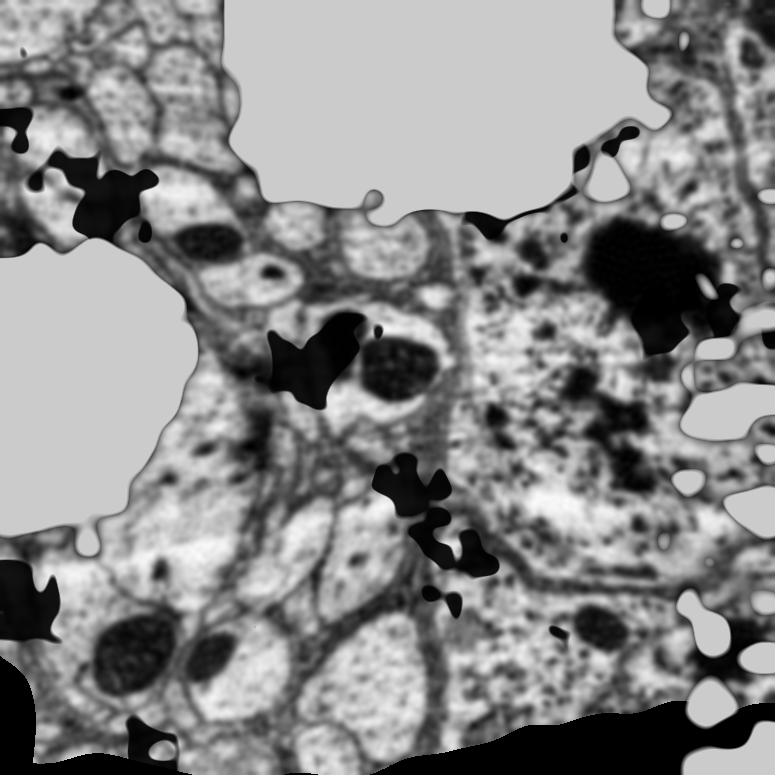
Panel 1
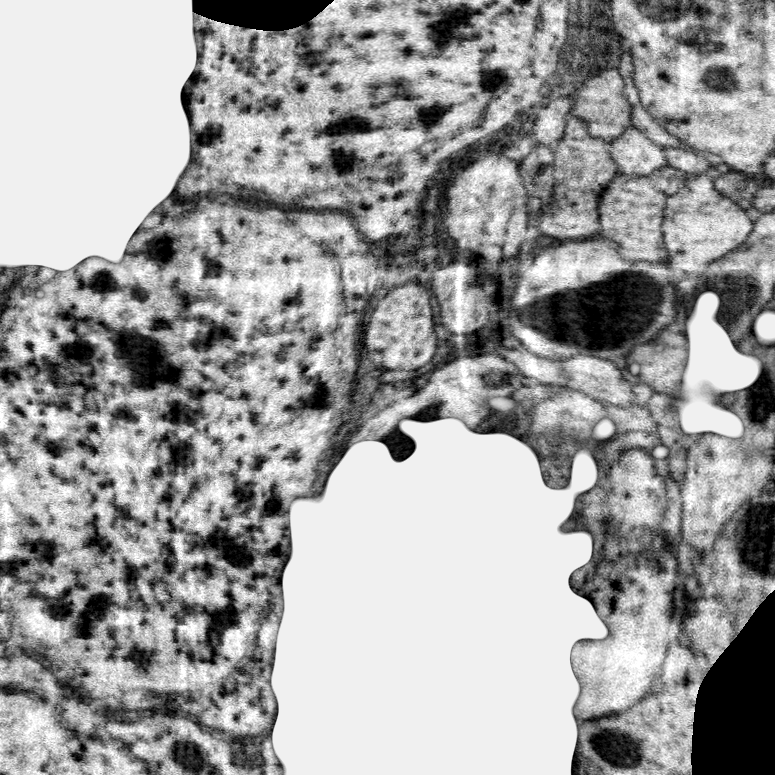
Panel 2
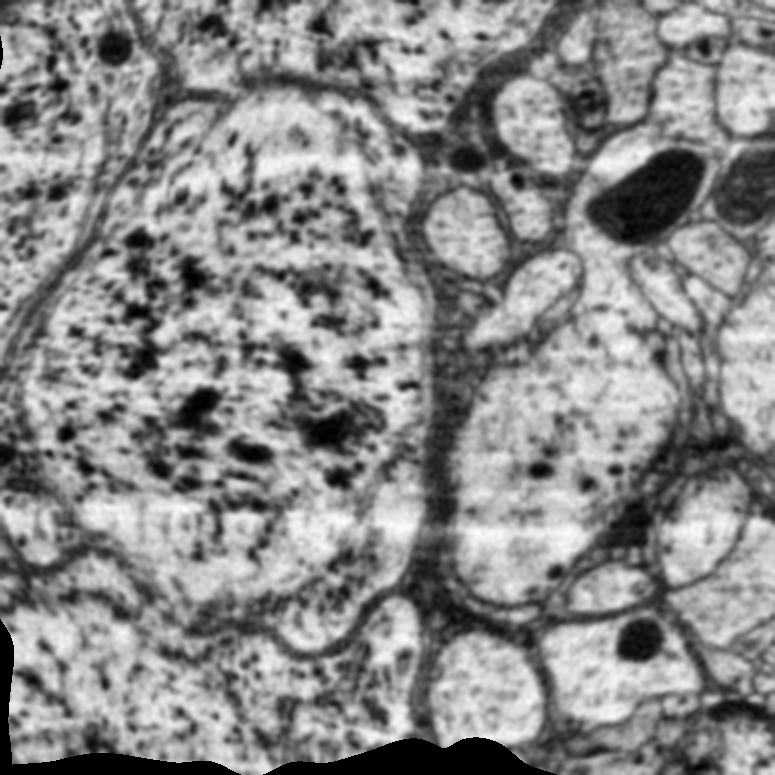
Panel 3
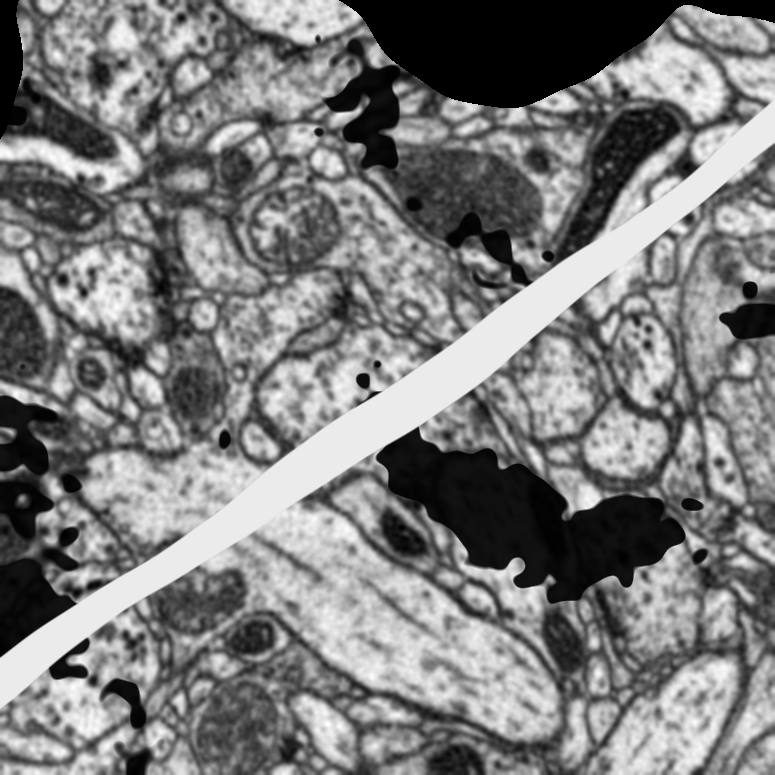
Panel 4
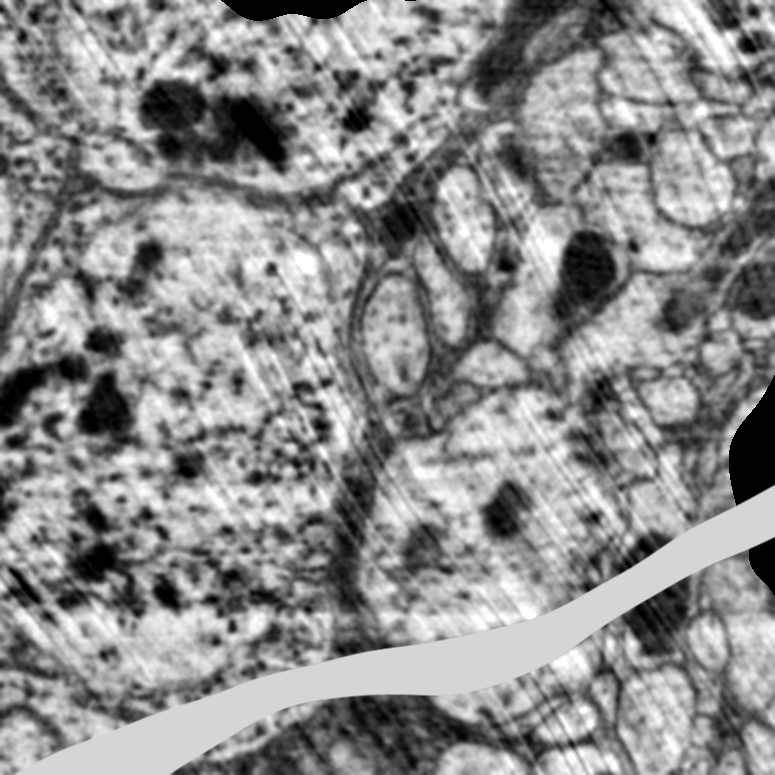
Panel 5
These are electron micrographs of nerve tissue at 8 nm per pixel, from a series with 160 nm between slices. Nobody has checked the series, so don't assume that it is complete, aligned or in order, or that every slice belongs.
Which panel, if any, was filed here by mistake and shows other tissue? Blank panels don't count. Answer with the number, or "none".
4

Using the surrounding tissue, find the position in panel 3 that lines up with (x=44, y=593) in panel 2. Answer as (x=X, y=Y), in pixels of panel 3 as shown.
(x=96, y=485)

